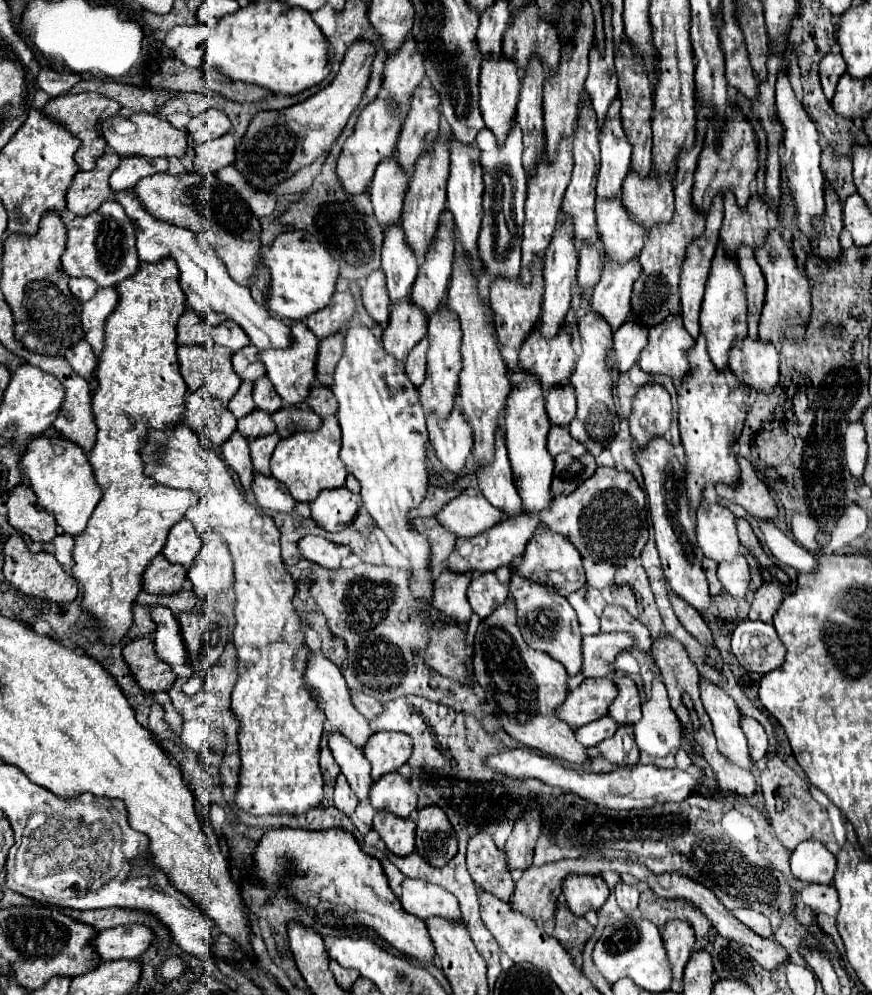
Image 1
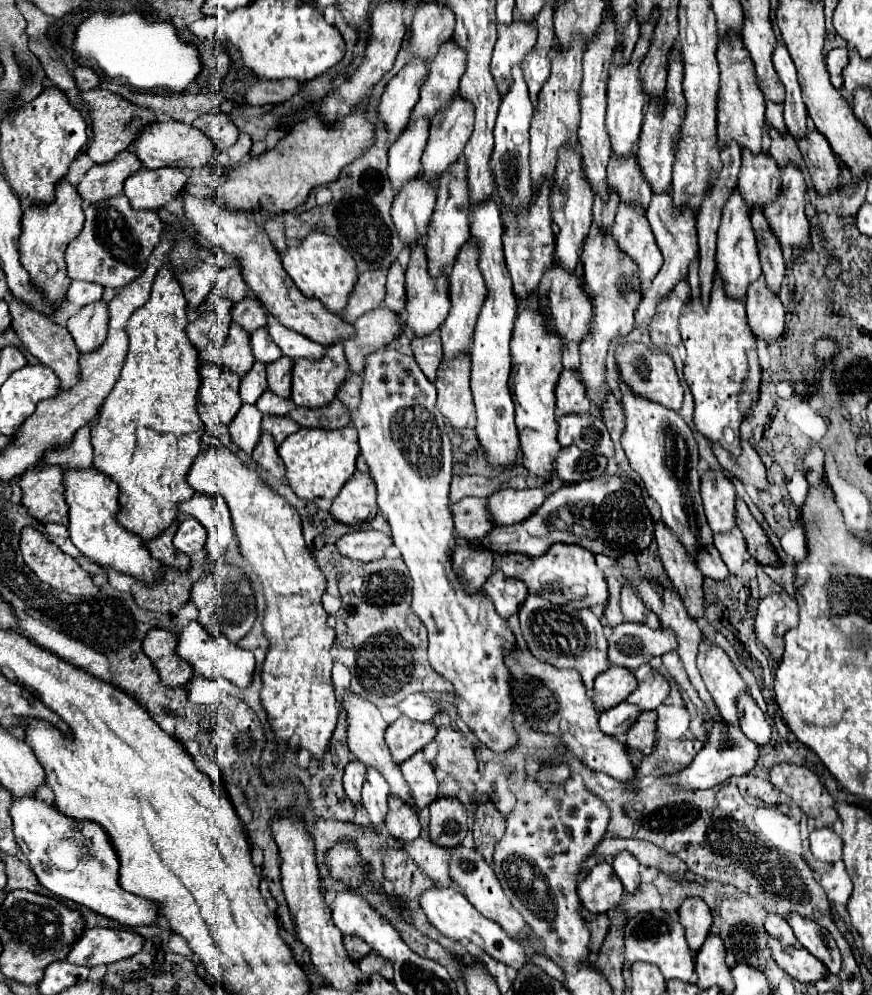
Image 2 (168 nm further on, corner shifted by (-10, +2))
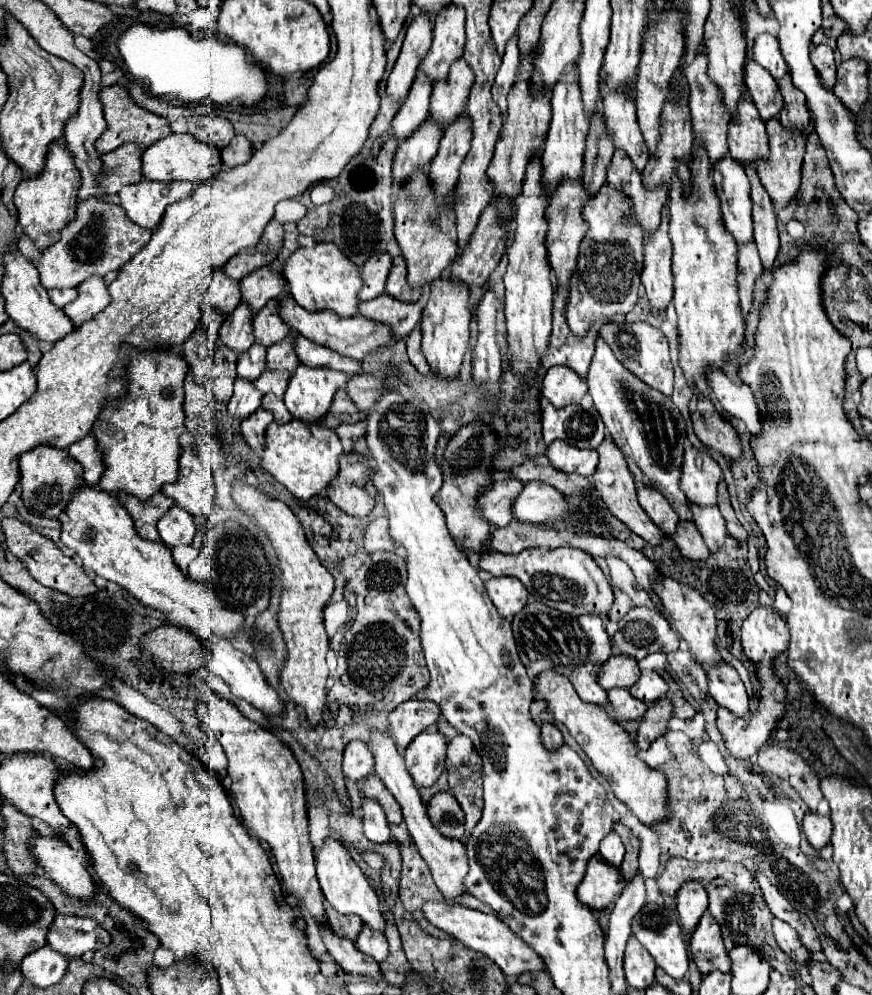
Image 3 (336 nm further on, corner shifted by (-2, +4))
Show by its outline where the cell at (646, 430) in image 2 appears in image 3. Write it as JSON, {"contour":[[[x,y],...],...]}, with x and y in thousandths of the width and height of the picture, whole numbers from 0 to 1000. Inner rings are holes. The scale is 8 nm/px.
{"contour":[[[688,338],[683,340],[683,354],[674,370],[672,386],[674,396],[681,402],[681,410],[695,426],[695,432],[700,434],[709,450],[716,454],[720,470],[729,480],[729,486],[750,488],[766,501],[780,523],[794,523],[789,503],[778,488],[784,458],[787,426],[768,398],[743,390],[743,386],[725,378],[725,374],[720,374],[720,370],[716,370],[711,362],[706,362],[702,352]]]}

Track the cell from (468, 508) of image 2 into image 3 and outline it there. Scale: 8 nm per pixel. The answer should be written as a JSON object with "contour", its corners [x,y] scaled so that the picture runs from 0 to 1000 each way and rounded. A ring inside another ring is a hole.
{"contour":[[[571,478],[564,492],[557,492],[550,496],[550,515],[553,519],[573,529],[580,529],[589,519],[587,519],[587,503],[596,496],[596,490],[601,490],[599,482],[583,482],[580,478]]]}

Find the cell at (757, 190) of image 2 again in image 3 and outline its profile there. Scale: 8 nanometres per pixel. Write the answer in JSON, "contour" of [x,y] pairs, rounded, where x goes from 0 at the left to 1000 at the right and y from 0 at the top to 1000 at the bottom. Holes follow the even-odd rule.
{"contour":[[[858,94],[849,101],[849,109],[844,109],[844,121],[835,125],[835,149],[837,155],[853,163],[862,165],[867,157],[878,157],[881,153],[881,135],[876,123],[869,117],[869,111]]]}

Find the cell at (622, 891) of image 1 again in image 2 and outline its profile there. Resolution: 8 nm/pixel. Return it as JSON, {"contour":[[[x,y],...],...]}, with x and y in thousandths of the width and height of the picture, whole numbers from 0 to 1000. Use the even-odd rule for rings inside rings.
{"contour":[[[720,856],[709,858],[702,872],[704,872],[706,880],[711,882],[711,886],[716,888],[716,894],[720,898],[727,898],[734,894],[734,868],[725,858],[720,858]]]}

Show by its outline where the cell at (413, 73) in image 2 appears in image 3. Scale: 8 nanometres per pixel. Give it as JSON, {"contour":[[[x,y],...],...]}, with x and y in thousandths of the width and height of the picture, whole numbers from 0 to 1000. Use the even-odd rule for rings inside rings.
{"contour":[[[477,12],[472,22],[468,24],[466,38],[459,50],[459,56],[445,76],[443,90],[450,98],[463,98],[479,74],[479,66],[495,44],[495,20],[484,12]]]}

